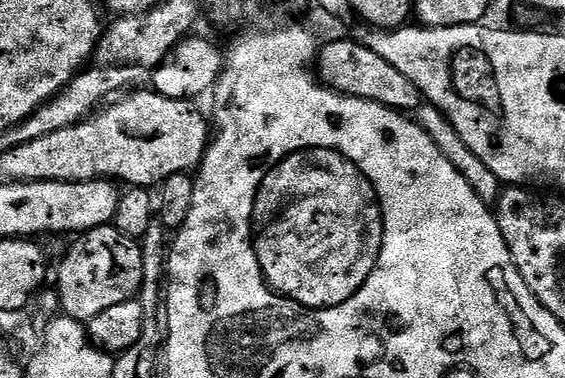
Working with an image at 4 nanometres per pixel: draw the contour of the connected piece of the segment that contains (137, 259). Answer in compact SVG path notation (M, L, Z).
M114 226L82 233L59 264L57 304L68 317L89 322L109 306L126 304L138 297L143 286L143 249L133 236L123 236Z

